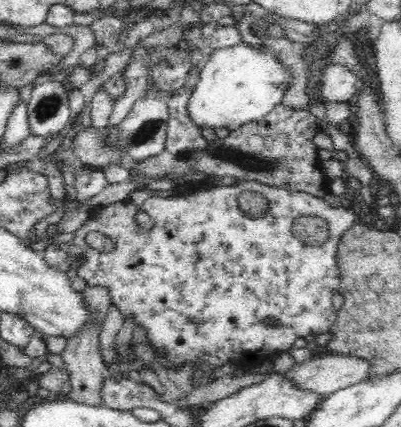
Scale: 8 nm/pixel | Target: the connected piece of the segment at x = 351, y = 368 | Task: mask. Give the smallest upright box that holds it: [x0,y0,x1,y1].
[284,354,369,397]

